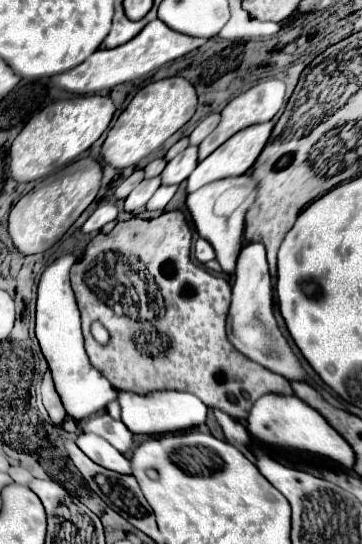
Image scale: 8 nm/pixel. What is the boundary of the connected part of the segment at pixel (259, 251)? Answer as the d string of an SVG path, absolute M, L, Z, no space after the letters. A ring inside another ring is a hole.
M249 243L239 253L231 307L229 307L229 315L227 315L227 339L239 353L243 353L251 361L263 365L265 369L283 375L287 381L303 381L303 383L315 387L319 393L325 393L325 389L321 389L307 375L307 371L299 363L297 355L289 347L287 339L279 331L277 319L273 315L273 285L271 285L271 275L269 275L269 265L265 259L263 243Z

